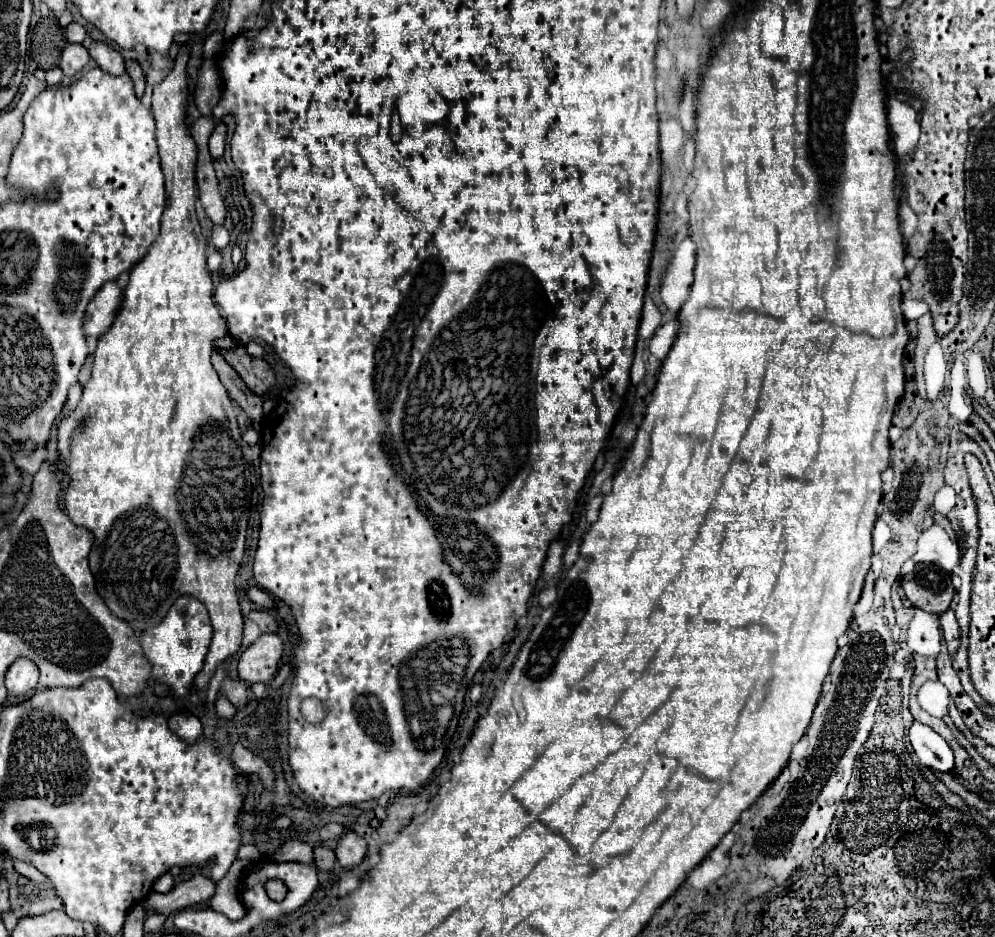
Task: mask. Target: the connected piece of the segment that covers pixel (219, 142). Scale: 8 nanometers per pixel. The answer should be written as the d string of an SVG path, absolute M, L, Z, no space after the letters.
M218 124L210 136L210 154L212 158L220 158L224 152L224 140L226 140L226 124Z

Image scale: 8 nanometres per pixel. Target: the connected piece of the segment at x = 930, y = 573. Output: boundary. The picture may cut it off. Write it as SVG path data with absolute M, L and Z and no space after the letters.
M916 564L914 570L902 578L902 588L912 606L934 614L946 612L954 596L950 574L932 564Z

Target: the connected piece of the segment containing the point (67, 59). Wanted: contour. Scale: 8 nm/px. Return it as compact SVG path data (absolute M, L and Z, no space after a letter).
M68 44L62 52L60 68L66 76L74 76L88 64L88 60L90 60L90 54L82 44Z

